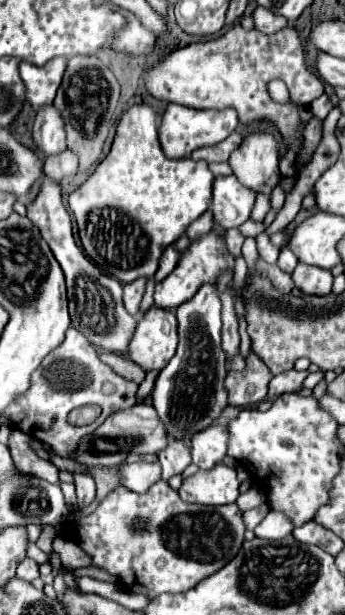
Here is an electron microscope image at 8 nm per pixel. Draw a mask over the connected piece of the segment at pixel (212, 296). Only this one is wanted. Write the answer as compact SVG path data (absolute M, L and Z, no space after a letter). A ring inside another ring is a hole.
M204 283L196 295L176 309L178 319L178 349L170 363L158 373L154 389L150 393L152 405L158 411L160 421L164 423L170 437L190 437L208 425L222 413L226 407L224 391L224 351L220 347L220 297L216 285Z

